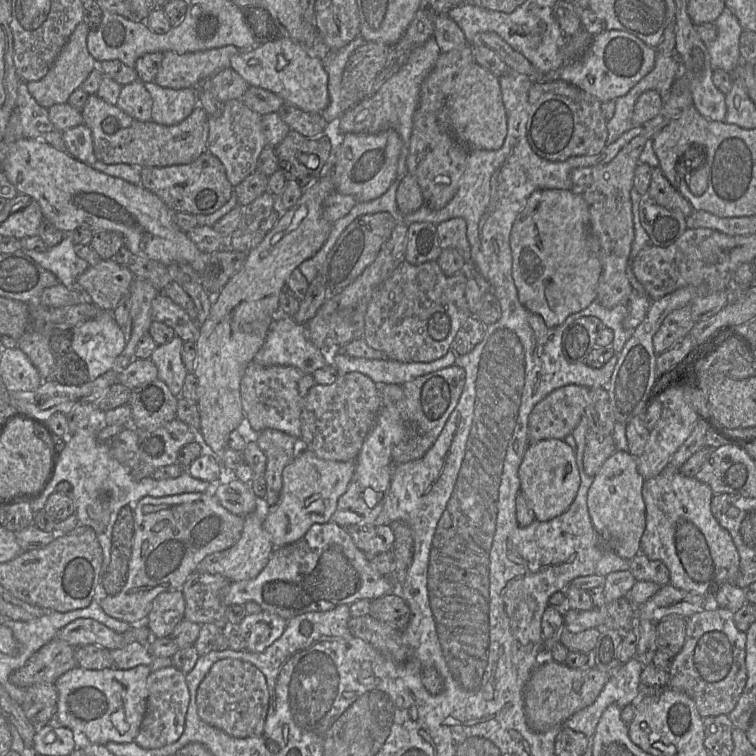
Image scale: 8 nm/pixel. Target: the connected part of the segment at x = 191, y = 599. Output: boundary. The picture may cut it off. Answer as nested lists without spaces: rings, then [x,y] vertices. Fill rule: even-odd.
[[[196,570],[191,573],[181,587],[185,599],[184,619],[200,625],[213,623],[223,630],[229,623],[226,618],[227,606],[223,602],[223,594],[230,583],[229,579],[218,574],[203,573]]]

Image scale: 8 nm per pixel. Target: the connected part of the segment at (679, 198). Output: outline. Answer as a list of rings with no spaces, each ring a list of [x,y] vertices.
[[[659,167],[652,168],[648,196],[657,204],[674,212],[682,213],[686,218],[694,211],[691,204],[670,184]]]

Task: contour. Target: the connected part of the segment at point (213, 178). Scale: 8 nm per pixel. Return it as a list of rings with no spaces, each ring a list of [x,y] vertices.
[[[209,151],[189,164],[140,168],[141,185],[157,195],[173,211],[191,215],[210,215],[223,207],[234,194],[222,163]]]

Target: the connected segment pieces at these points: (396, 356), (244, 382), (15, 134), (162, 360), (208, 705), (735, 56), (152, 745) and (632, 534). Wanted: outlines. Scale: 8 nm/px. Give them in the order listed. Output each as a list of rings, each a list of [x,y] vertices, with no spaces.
[[[437,261],[420,265],[402,262],[388,279],[374,289],[365,314],[363,340],[370,348],[385,353],[389,360],[402,363],[429,363],[442,358],[451,350],[457,332],[471,316],[465,297],[469,277],[467,271],[447,277]]]
[[[251,362],[245,369],[240,384],[242,407],[244,416],[249,421],[251,434],[265,429],[275,429],[300,439],[304,401],[314,385],[316,383],[313,375],[293,366],[264,367]]]
[[[23,80],[18,86],[16,104],[6,126],[3,145],[19,139],[42,140],[59,151],[67,152],[62,132],[51,123],[48,109],[36,102]]]
[[[175,336],[169,343],[159,345],[150,359],[158,370],[158,379],[163,381],[173,395],[179,397],[188,374],[182,361],[183,341]]]
[[[224,658],[215,662],[198,686],[198,715],[206,724],[226,734],[245,738],[262,734],[268,712],[269,691],[264,674],[247,661]]]
[[[726,8],[714,24],[718,32],[717,38],[706,45],[712,71],[724,70],[733,73],[735,68],[742,63],[739,39],[743,28],[737,18]]]
[[[173,665],[151,672],[147,678],[148,697],[146,710],[135,742],[145,749],[158,749],[176,742],[185,728],[189,704],[186,675]]]
[[[617,450],[602,464],[587,494],[587,506],[593,527],[609,544],[610,549],[626,560],[631,560],[641,551],[641,538],[646,527],[646,510],[642,496],[644,481],[638,472],[637,458],[629,452]]]

